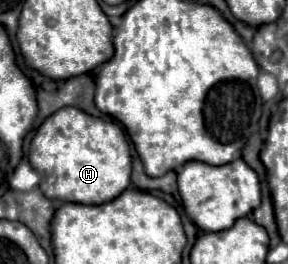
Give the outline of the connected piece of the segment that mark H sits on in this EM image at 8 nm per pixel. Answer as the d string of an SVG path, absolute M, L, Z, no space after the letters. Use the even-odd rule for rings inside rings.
M63 107L43 121L29 147L29 163L41 175L39 187L49 199L81 205L101 205L113 201L131 185L131 153L123 129L113 121L91 117L77 107Z

